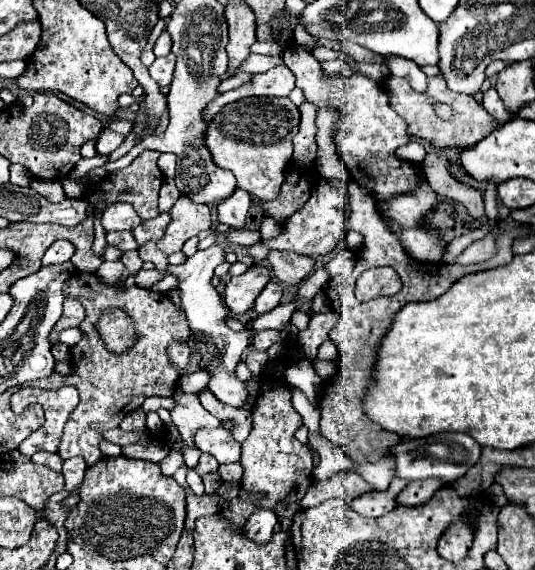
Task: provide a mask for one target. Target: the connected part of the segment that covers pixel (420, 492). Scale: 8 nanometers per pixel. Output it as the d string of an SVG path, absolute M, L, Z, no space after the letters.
M421 479L421 481L411 481L399 495L397 503L399 505L421 505L431 499L431 495L443 487L441 479Z

